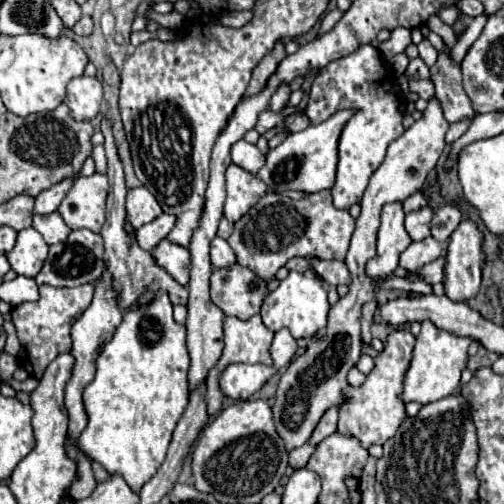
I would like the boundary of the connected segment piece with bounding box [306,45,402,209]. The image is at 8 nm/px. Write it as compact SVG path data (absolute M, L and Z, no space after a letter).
M362 45L352 55L328 63L318 71L312 83L310 103L306 107L306 117L312 125L322 123L342 109L352 109L354 115L340 133L336 181L330 191L334 205L348 209L352 203L362 199L368 179L384 161L388 145L402 133L402 111L398 95L394 93L394 75L390 75L390 63L380 57L378 49L372 49L372 45Z

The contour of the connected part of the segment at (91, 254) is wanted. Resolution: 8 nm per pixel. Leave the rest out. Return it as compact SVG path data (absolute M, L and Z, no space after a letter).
M78 229L68 235L68 239L60 245L50 247L50 259L46 259L42 271L36 275L36 283L48 283L52 287L76 287L84 283L94 283L104 271L104 243L102 237L90 229Z

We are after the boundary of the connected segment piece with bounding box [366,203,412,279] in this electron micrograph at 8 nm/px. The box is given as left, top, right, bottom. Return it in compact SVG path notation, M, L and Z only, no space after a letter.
M388 203L382 209L382 225L378 231L376 257L366 263L366 275L384 279L398 267L400 253L412 243L404 229L404 211L400 203Z

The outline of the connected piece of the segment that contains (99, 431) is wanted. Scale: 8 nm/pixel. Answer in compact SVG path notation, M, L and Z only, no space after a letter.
M160 293L150 303L128 309L114 337L102 347L96 359L96 377L84 389L88 425L82 431L78 445L108 473L120 473L132 491L140 491L166 457L174 427L188 405L188 367L190 355L186 347L186 327L174 321L168 293Z

